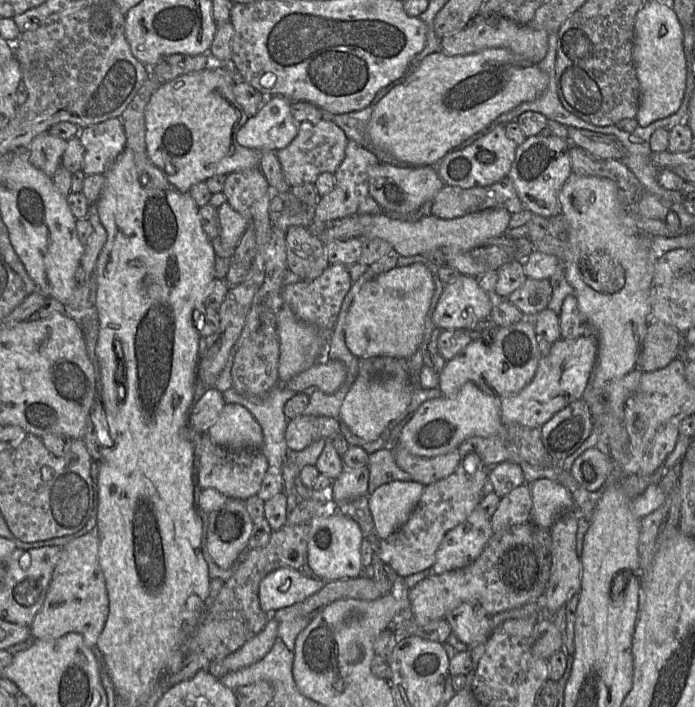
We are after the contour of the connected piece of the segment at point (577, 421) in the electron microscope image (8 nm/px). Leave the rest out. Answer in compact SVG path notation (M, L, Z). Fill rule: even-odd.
M581 398L554 414L540 429L542 442L549 454L555 461L563 461L593 431L593 416Z

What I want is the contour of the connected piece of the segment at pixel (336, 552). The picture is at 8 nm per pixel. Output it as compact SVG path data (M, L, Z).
M325 509L310 521L308 564L322 581L357 578L363 574L361 560L363 539L359 524L352 518L335 509Z

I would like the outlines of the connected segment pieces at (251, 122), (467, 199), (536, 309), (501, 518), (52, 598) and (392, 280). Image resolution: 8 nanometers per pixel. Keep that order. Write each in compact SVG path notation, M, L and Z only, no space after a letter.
M274 95L266 99L258 112L249 117L246 123L237 132L237 142L239 145L256 150L277 151L288 146L296 137L300 123L291 114L291 103L289 99Z
M508 177L489 186L469 189L444 185L431 201L431 215L442 219L458 218L488 208L505 209L510 214L524 209Z
M527 277L524 283L505 299L514 304L526 317L534 317L548 308L551 296L549 279L536 280Z
M524 482L501 498L495 513L490 518L493 533L497 534L516 525L530 522L531 509L530 484Z
M94 529L62 547L42 608L30 626L32 638L51 640L76 632L81 634L88 648L96 645L109 613L107 589L98 558L99 543L98 530Z
M396 266L366 282L354 298L345 321L345 343L358 358L411 357L422 344L425 318L435 283L427 266Z

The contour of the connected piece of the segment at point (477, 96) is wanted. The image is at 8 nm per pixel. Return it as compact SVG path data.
M488 48L476 53L457 56L447 55L443 51L438 51L426 56L415 68L415 70L406 78L406 80L395 86L377 104L373 106L367 124L369 141L376 148L388 153L397 161L397 163L391 164L396 164L397 166L436 166L441 161L441 159L449 153L449 151L454 149L462 141L468 139L473 134L488 126L501 114L512 110L523 102L533 101L540 97L544 93L547 84L548 78L546 74L539 68L537 63L527 60L526 58L505 48Z

